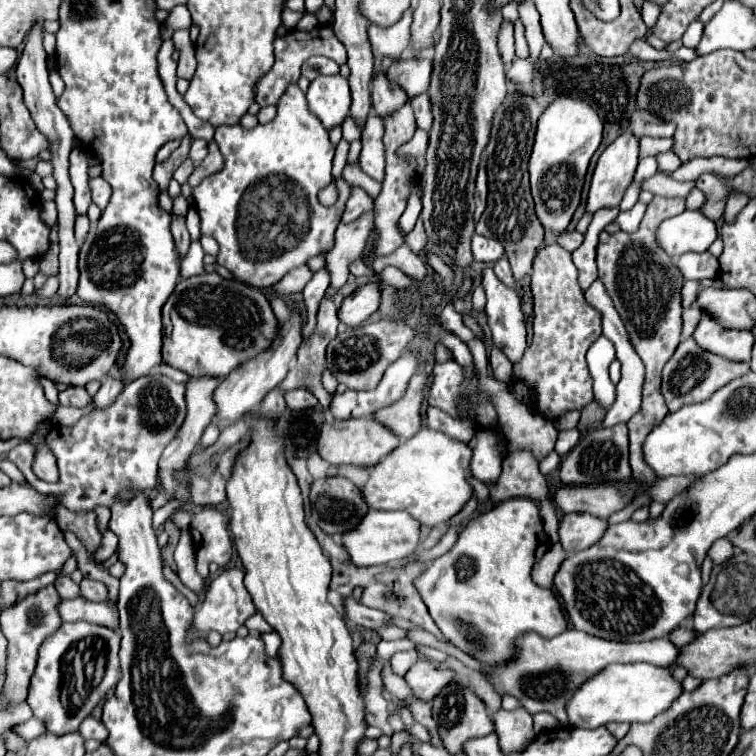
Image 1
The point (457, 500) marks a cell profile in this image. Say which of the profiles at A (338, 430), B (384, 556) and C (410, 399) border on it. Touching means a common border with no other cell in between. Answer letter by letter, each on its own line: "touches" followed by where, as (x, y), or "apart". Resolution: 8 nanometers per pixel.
A: touches (383, 457)
B: touches (398, 510)
C: touches (410, 437)

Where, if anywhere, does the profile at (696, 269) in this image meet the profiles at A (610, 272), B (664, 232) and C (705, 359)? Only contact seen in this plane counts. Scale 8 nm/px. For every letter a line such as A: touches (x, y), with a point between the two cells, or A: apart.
A: touches (679, 270)
B: touches (691, 251)
C: apart

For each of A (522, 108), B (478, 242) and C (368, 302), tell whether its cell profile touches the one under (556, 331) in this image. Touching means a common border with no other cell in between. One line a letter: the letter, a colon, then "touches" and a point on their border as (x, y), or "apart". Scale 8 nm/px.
A: touches (535, 257)
B: apart
C: apart

